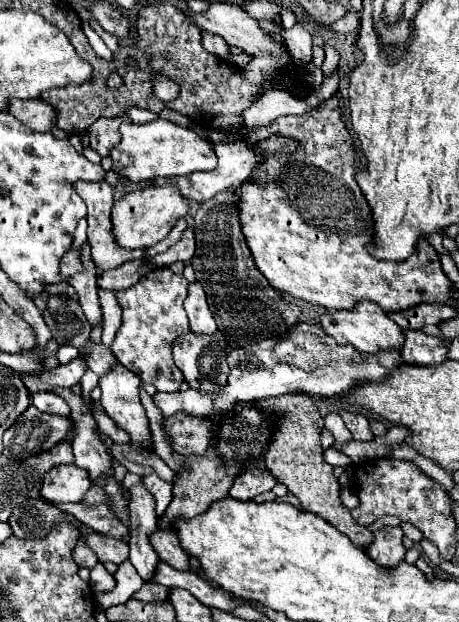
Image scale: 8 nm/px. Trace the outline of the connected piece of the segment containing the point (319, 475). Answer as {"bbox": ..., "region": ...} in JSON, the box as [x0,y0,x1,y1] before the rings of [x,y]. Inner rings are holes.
{"bbox":[254,393,372,547],"region":[[[286,393],[280,397],[268,397],[254,401],[256,409],[264,409],[274,421],[272,429],[272,441],[268,443],[268,449],[264,449],[264,463],[268,471],[288,487],[290,493],[294,493],[300,499],[300,505],[304,511],[320,515],[324,521],[334,525],[340,533],[348,535],[350,541],[356,547],[368,547],[372,543],[372,531],[366,527],[360,527],[350,511],[340,503],[340,483],[332,475],[332,467],[322,459],[322,445],[320,445],[320,431],[324,427],[324,419],[316,407],[316,397],[312,395],[296,395]]]}

